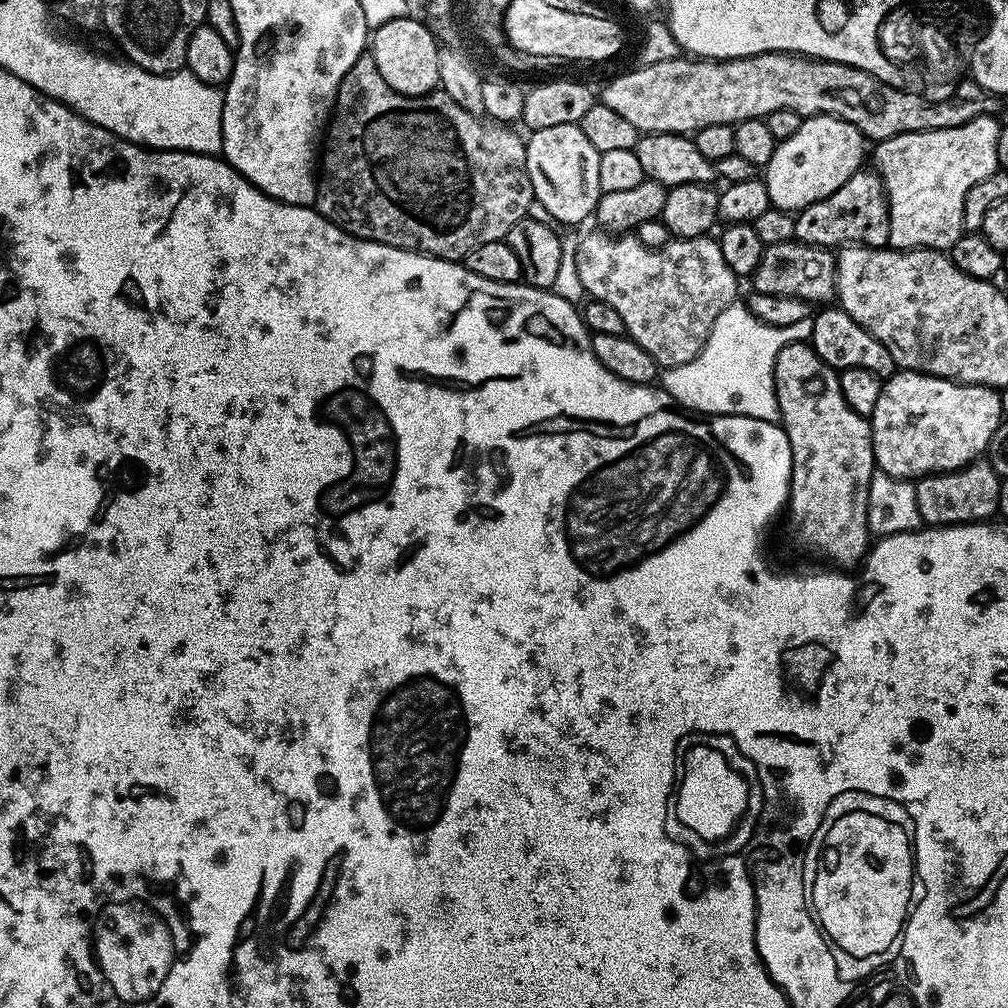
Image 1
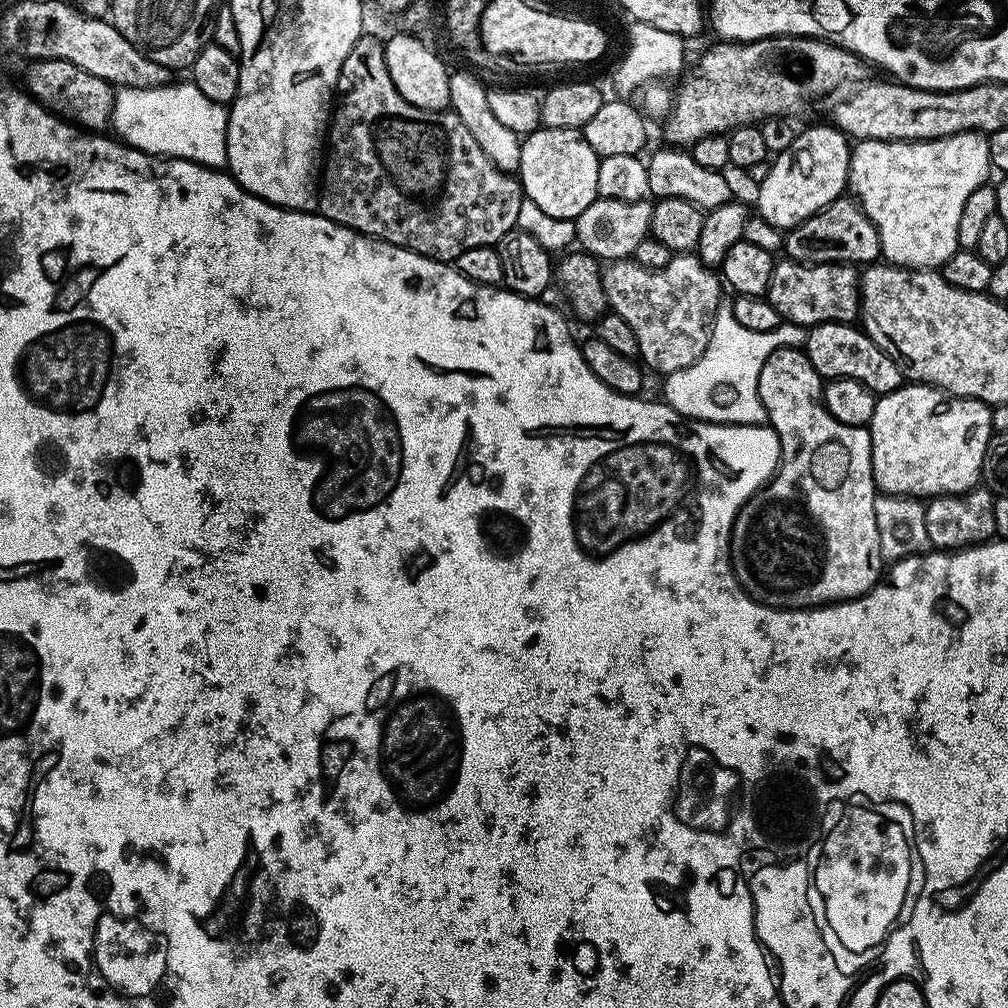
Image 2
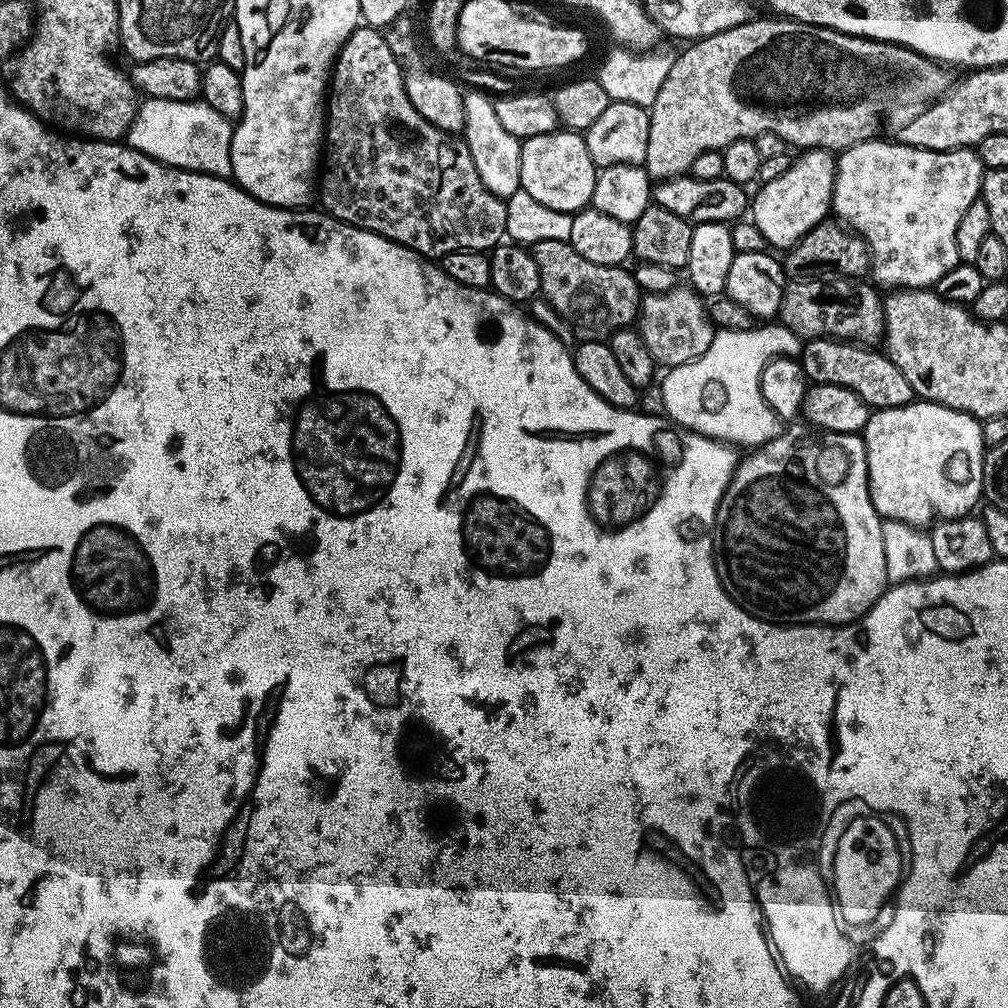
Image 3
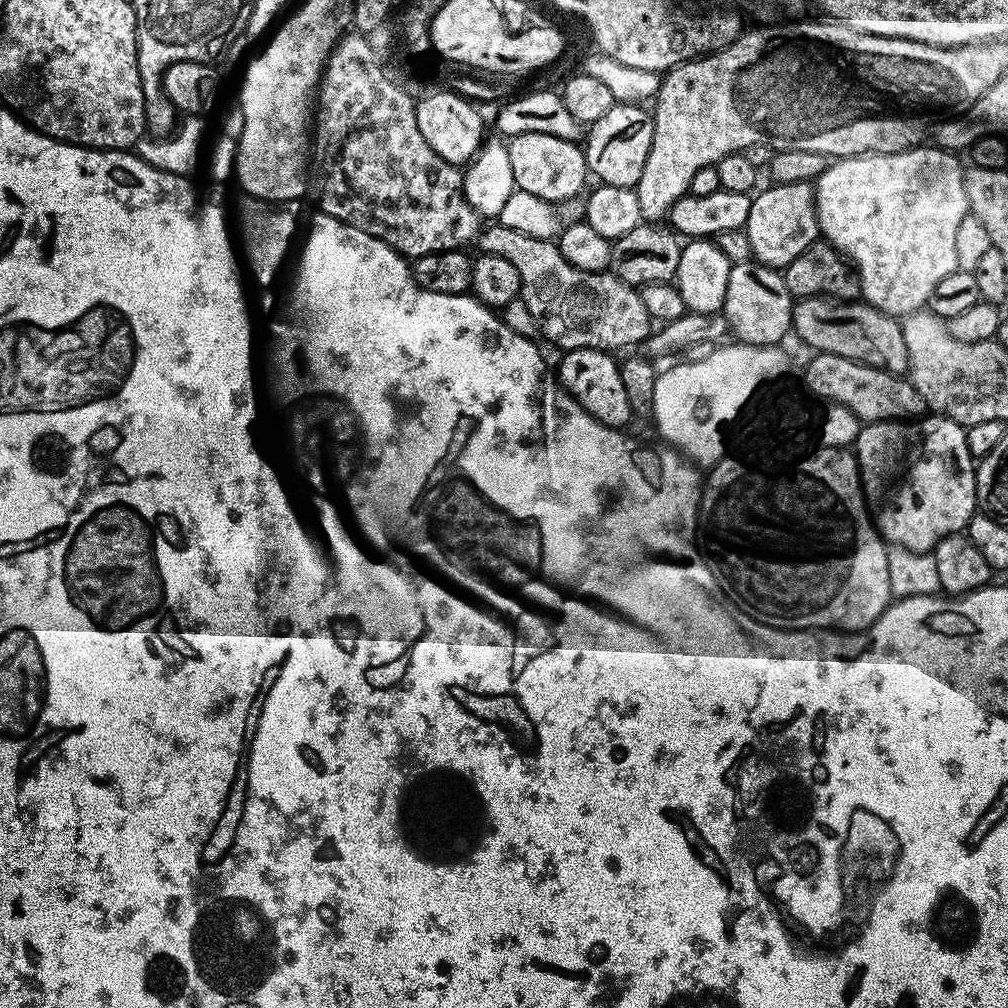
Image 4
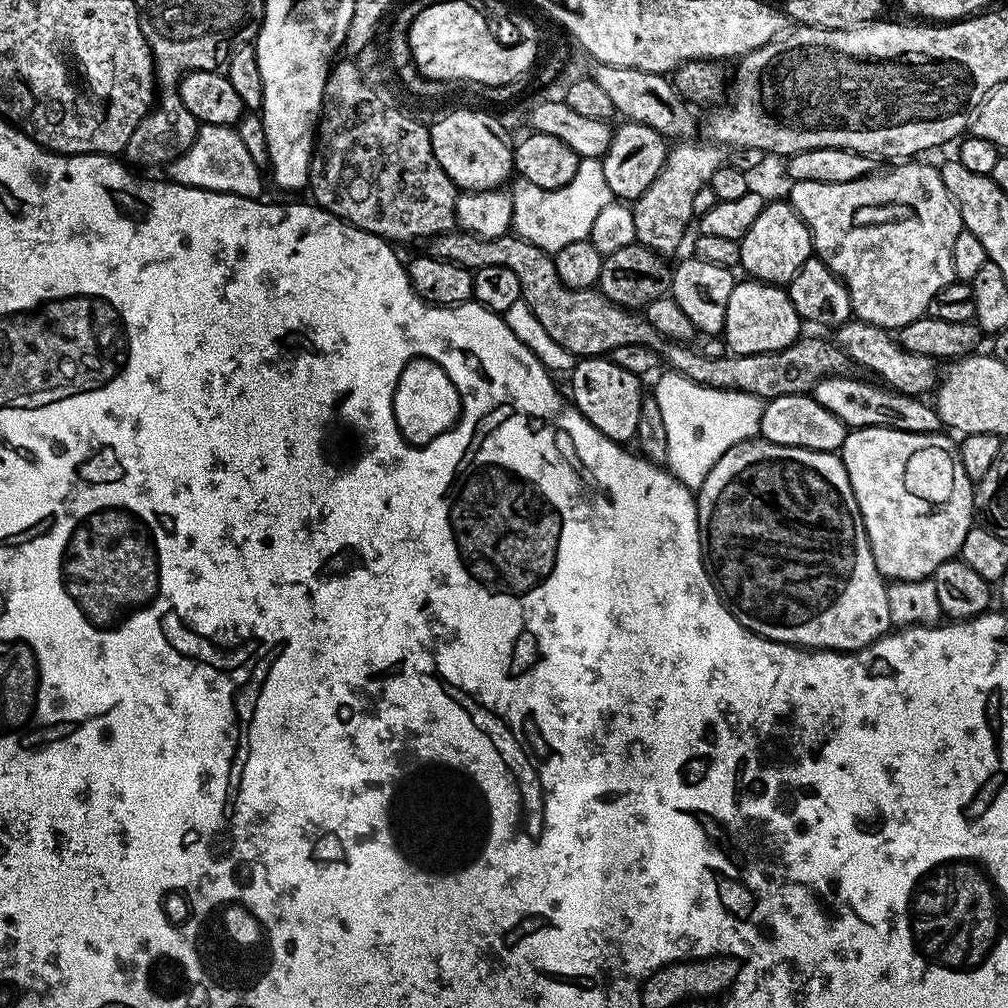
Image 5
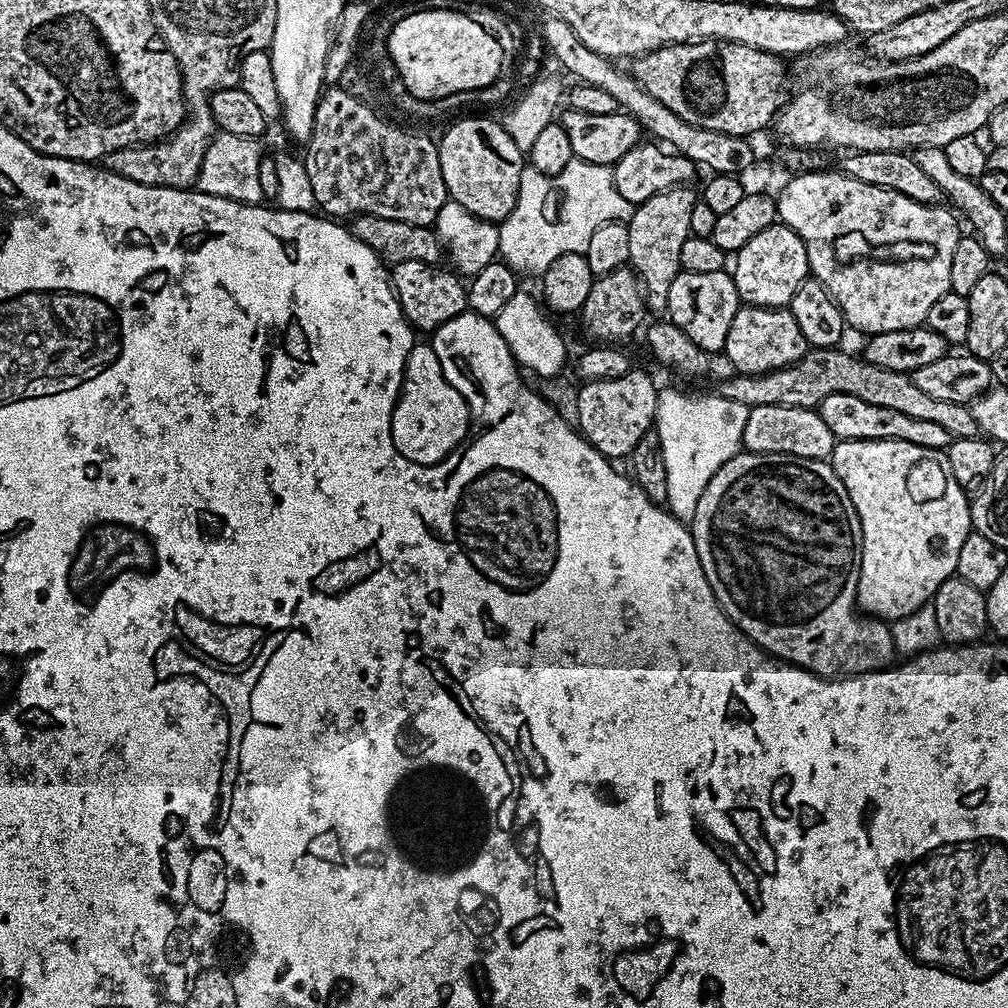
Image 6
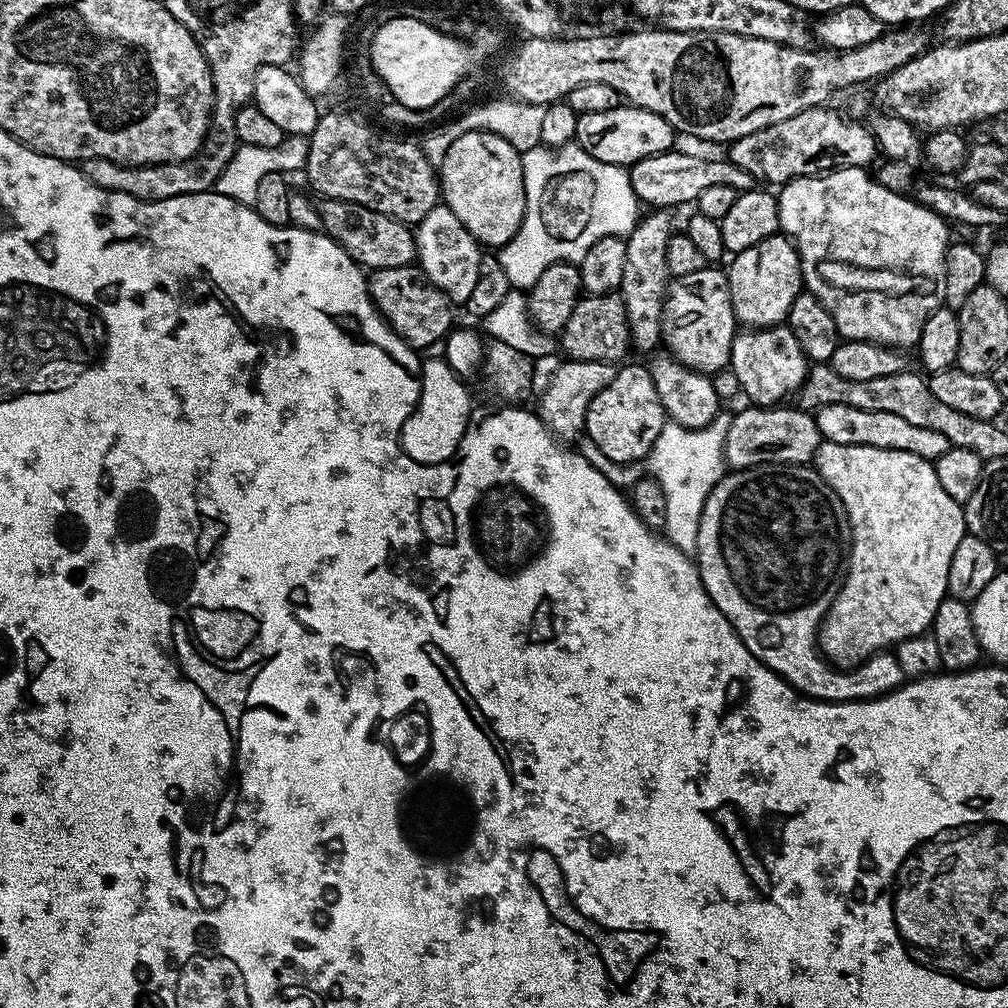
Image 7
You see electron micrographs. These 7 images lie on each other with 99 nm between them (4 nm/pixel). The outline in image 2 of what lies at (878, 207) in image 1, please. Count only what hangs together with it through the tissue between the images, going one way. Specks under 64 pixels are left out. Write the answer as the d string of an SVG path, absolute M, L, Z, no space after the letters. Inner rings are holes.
M852 198L830 202L818 214L806 218L798 226L787 229L783 255L799 264L850 264L867 266L877 263L880 255L880 235L870 218Z

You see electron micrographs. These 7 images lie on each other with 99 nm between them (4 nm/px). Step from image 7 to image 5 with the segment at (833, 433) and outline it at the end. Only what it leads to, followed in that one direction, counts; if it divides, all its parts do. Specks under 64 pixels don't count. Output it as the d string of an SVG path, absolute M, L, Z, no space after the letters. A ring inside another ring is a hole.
M855 375L831 376L812 389L810 395L818 402L818 406L826 406L834 418L843 422L844 427L854 428L889 428L890 430L906 430L910 434L930 434L940 432L942 425L940 416L927 399L918 396L903 396L893 392L887 386L868 380L856 380Z

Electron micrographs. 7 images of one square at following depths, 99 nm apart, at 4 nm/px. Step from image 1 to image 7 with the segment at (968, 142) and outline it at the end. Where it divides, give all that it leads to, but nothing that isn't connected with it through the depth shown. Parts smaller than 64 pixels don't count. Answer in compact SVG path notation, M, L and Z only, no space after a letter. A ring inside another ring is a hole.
M839 168L837 172L826 172L819 176L799 176L796 180L789 180L787 184L783 185L778 192L778 210L780 211L780 232L787 236L796 246L796 252L800 256L800 275L802 277L802 284L807 291L814 294L814 298L818 298L818 302L822 302L822 306L826 306L826 310L830 310L830 314L834 318L834 326L838 326L841 337L844 340L868 340L871 344L882 344L890 348L897 350L905 350L911 346L919 345L920 335L922 330L926 326L926 322L932 317L932 312L938 310L944 304L944 295L946 294L946 254L948 253L948 246L950 243L950 237L948 237L949 225L945 219L936 212L932 212L931 209L924 207L917 203L915 199L909 198L907 195L895 192L894 190L887 189L886 186L879 183L876 178L863 168Z

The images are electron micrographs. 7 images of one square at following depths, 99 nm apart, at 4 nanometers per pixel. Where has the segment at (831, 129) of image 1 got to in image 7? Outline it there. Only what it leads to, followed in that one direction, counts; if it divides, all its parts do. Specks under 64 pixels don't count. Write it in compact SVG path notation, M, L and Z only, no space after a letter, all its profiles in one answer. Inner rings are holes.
M777 234L758 242L758 246L750 246L750 250L742 250L731 257L732 265L726 268L732 309L737 321L748 328L775 328L783 325L790 314L790 306L794 306L794 298L802 291L800 275L800 256L796 246L783 234Z

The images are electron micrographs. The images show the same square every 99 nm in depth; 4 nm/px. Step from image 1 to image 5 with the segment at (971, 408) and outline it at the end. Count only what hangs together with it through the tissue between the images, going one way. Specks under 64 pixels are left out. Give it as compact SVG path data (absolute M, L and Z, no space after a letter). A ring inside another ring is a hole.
M854 428L840 447L839 457L846 466L862 522L878 566L885 581L926 580L942 562L959 557L966 534L974 527L974 481L962 470L957 441L940 432L910 434L889 428Z

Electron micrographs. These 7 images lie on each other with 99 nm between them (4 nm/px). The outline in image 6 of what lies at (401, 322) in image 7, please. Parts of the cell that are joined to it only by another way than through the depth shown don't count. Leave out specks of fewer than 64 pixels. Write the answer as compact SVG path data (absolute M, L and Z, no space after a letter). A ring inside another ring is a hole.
M398 262L391 265L390 279L402 314L417 333L431 334L437 328L469 311L465 281L447 267L426 262Z

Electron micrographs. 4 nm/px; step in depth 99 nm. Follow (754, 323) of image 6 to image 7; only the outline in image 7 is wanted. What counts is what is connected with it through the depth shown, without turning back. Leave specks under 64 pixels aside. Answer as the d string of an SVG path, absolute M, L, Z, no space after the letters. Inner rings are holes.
M787 326L775 328L748 328L737 331L732 343L732 363L734 372L743 395L749 396L756 406L780 406L788 395L799 393L808 376L810 361L798 346L798 338Z

